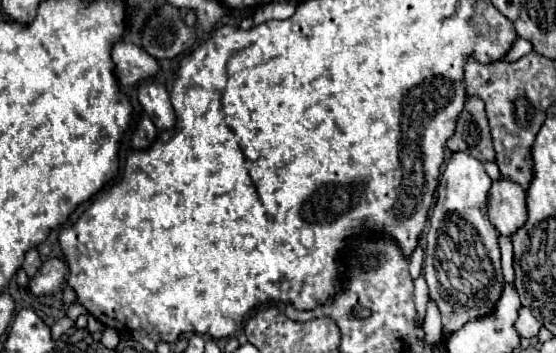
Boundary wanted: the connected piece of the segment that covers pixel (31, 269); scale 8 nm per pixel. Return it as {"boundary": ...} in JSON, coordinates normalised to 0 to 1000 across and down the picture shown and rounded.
{"boundary":[[[54,703],[54,708],[47,714],[47,725],[43,725],[43,748],[40,748],[40,759],[47,765],[50,782],[61,782],[65,765],[68,765],[72,754],[76,754],[76,737],[72,737],[68,708],[65,708],[65,703]]]}

